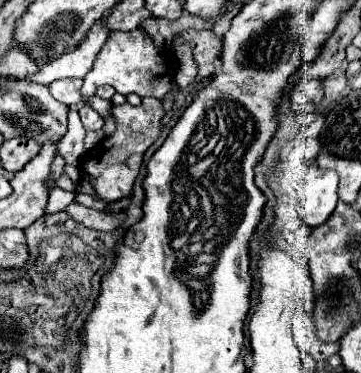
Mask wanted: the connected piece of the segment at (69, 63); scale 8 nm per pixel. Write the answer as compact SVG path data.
M98 19L88 31L88 37L74 51L68 51L62 57L42 65L34 77L28 77L28 81L50 85L54 79L64 79L64 77L82 79L92 69L92 63L102 45L106 43L106 39L108 39L108 29L104 25L104 19Z

